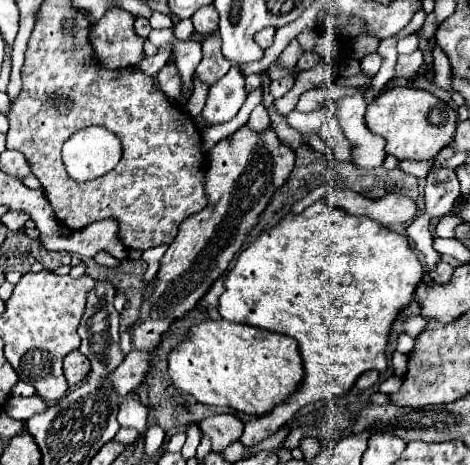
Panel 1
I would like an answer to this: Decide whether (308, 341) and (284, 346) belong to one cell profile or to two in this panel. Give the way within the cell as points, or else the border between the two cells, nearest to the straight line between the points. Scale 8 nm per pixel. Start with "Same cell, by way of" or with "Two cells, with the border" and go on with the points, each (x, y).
Two cells, with the border (235, 323), (253, 325), (253, 327), (282, 333), (297, 341), (301, 357), (303, 358), (303, 380), (299, 383), (297, 390), (283, 401)

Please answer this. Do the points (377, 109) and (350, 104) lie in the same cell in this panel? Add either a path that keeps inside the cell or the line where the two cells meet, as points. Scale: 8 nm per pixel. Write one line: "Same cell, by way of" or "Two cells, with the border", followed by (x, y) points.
Two cells, with the border (367, 104), (364, 116), (365, 125), (368, 126), (369, 131), (385, 139), (384, 150), (387, 155)

